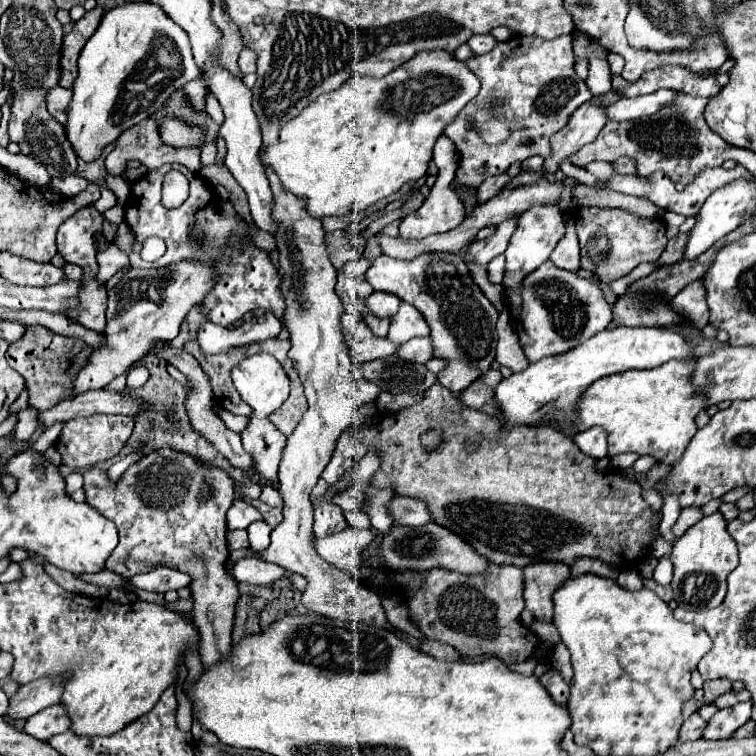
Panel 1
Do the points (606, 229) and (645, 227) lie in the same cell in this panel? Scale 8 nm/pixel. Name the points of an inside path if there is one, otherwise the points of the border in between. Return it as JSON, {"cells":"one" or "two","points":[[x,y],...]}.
{"cells":"one","points":[[625,234]]}

